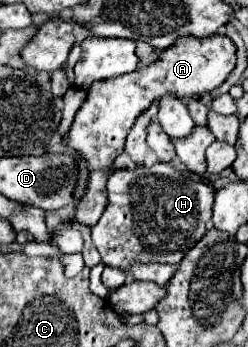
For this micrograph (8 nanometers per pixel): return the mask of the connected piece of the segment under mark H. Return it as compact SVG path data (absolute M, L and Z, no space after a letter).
M155 163L153 167L113 171L107 193L109 205L99 223L91 227L91 239L107 267L127 271L133 263L145 261L177 265L207 231L215 187L187 177L171 163Z

